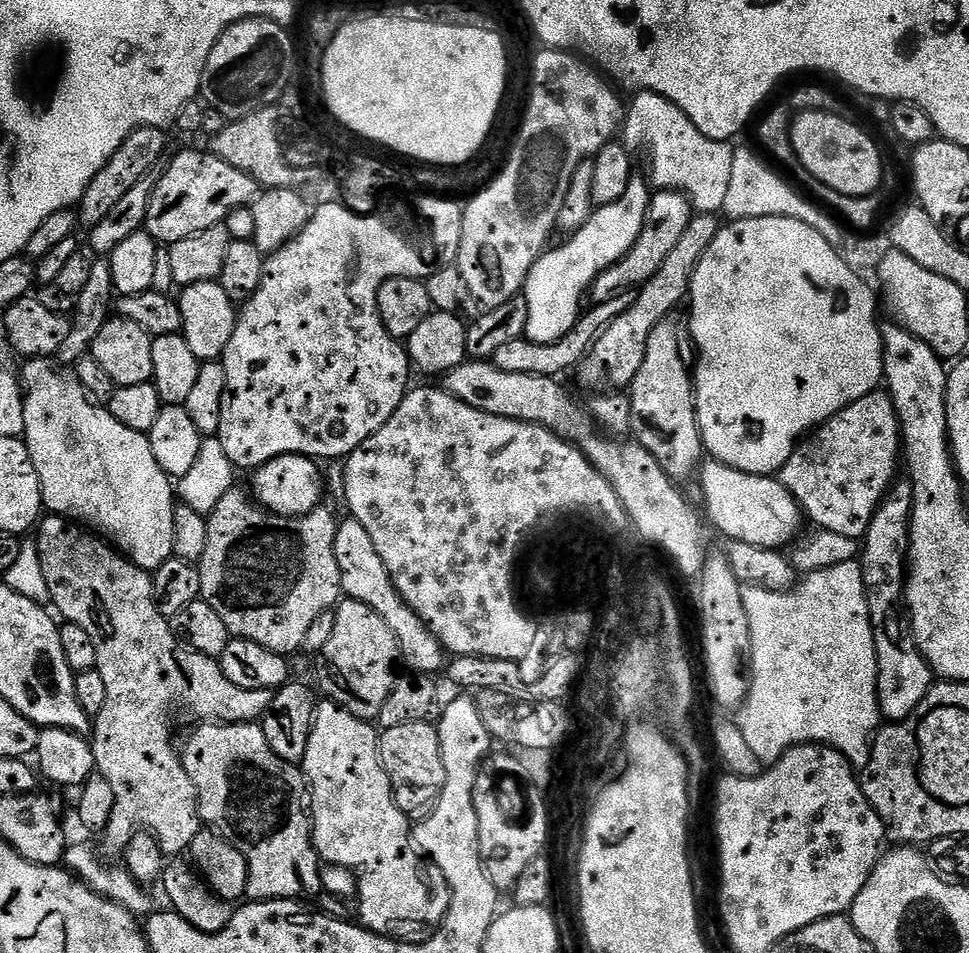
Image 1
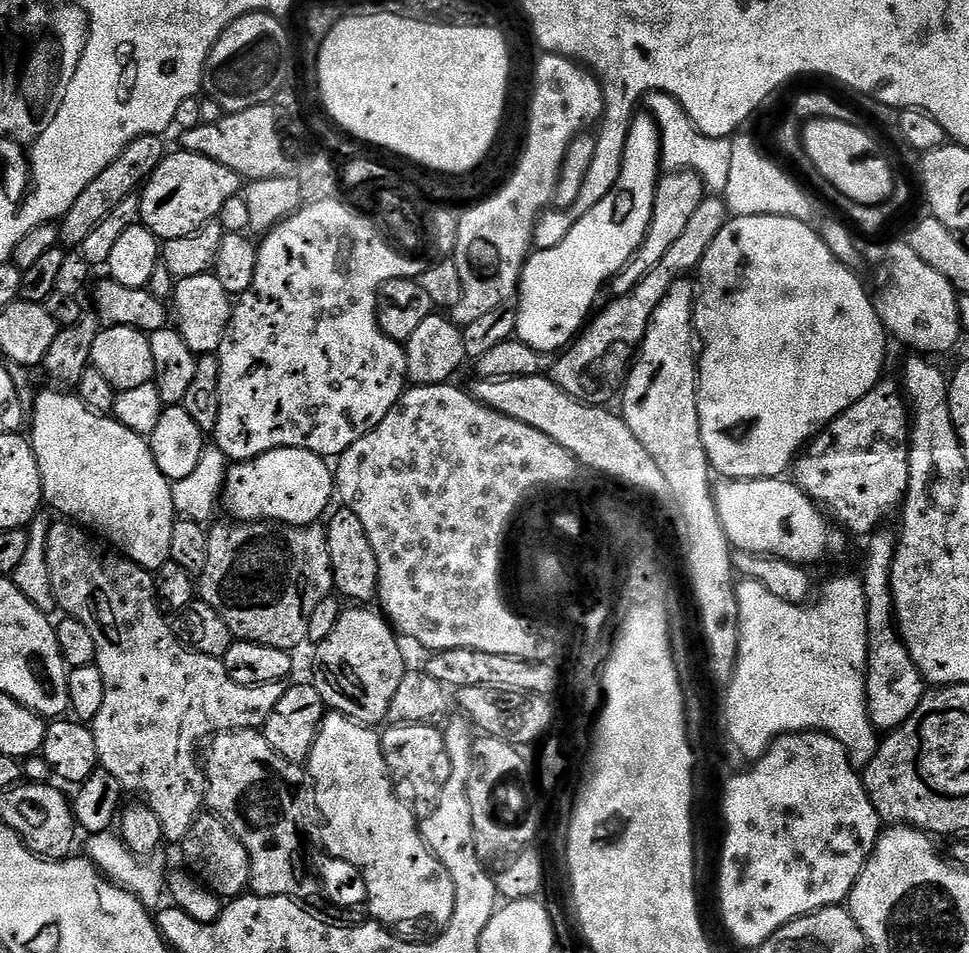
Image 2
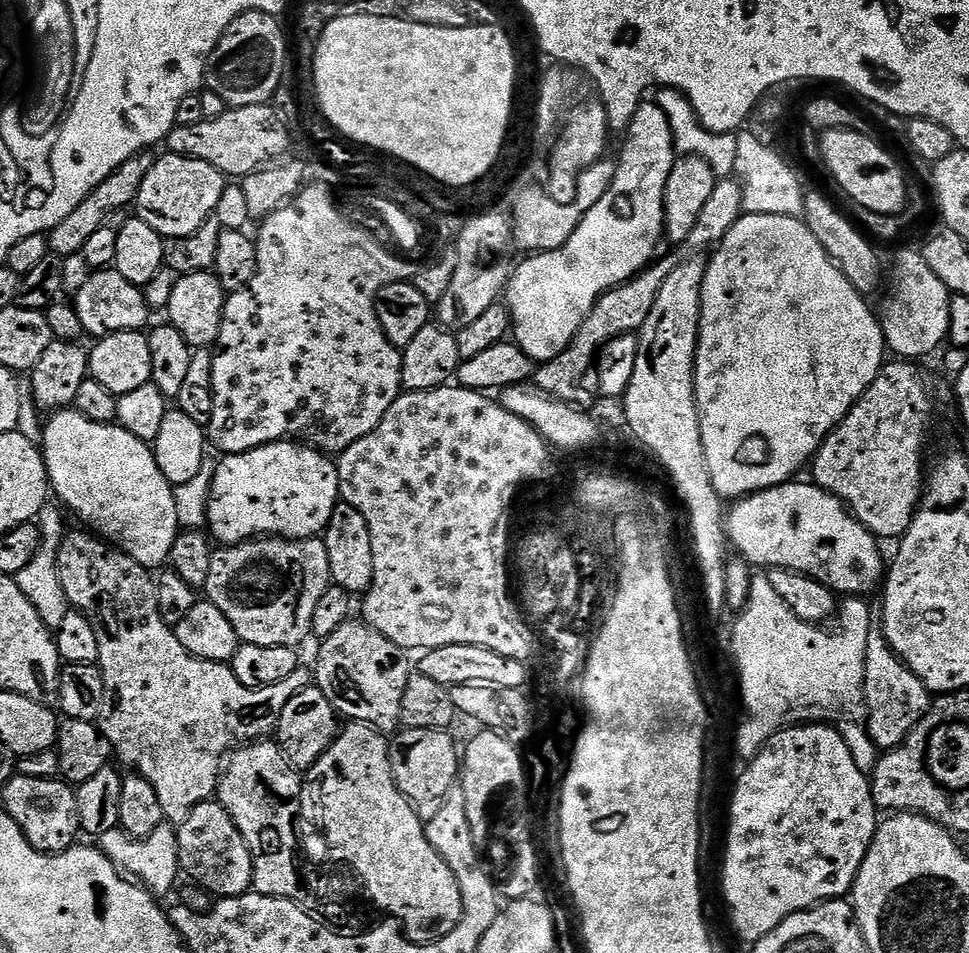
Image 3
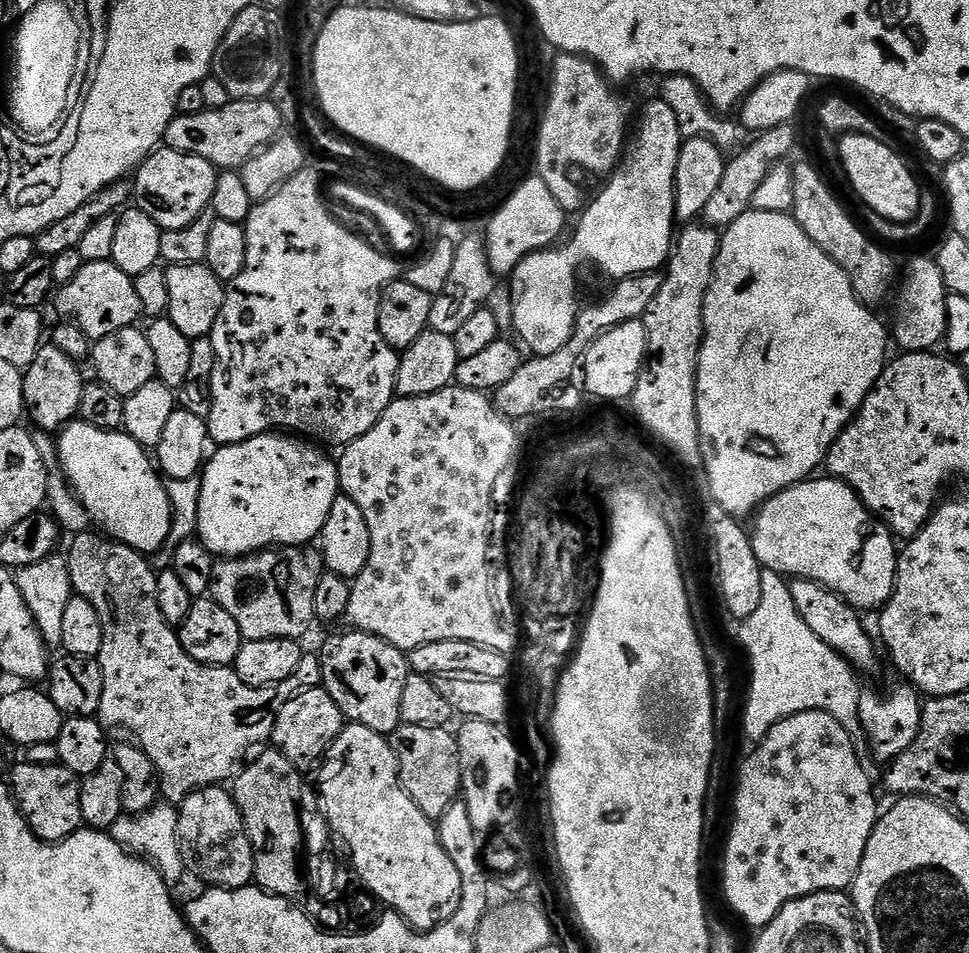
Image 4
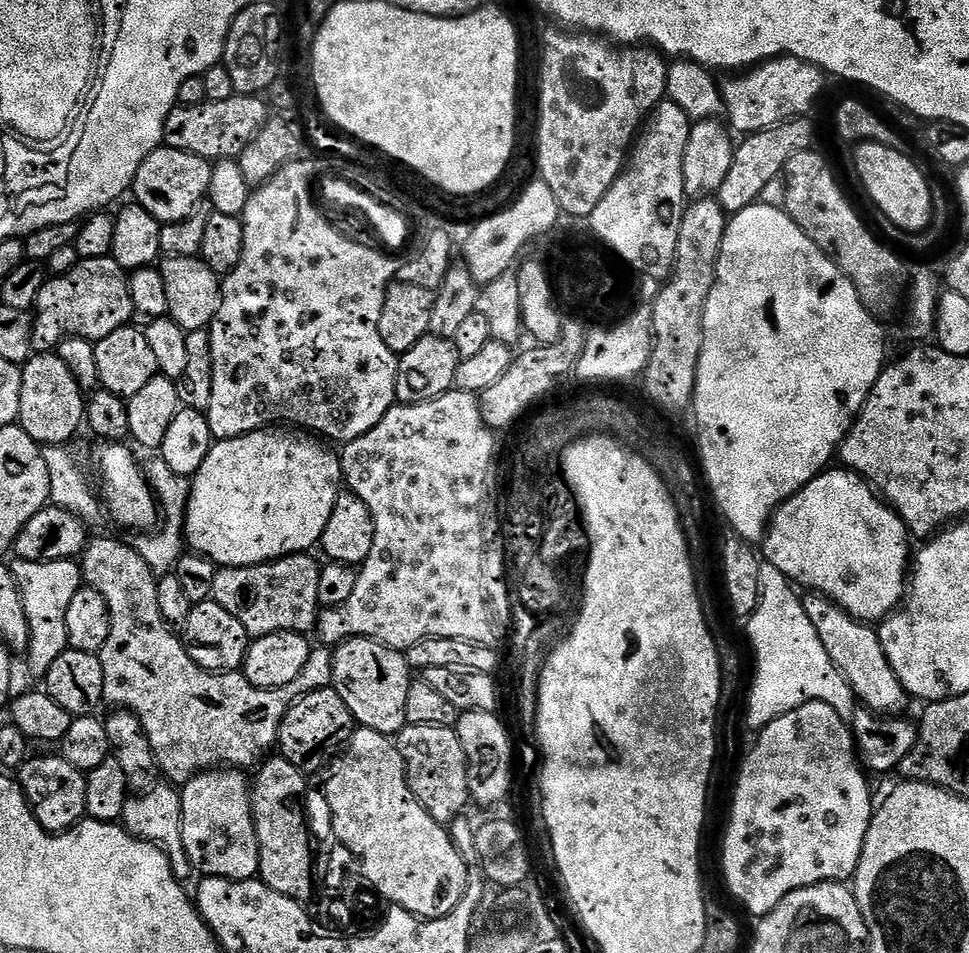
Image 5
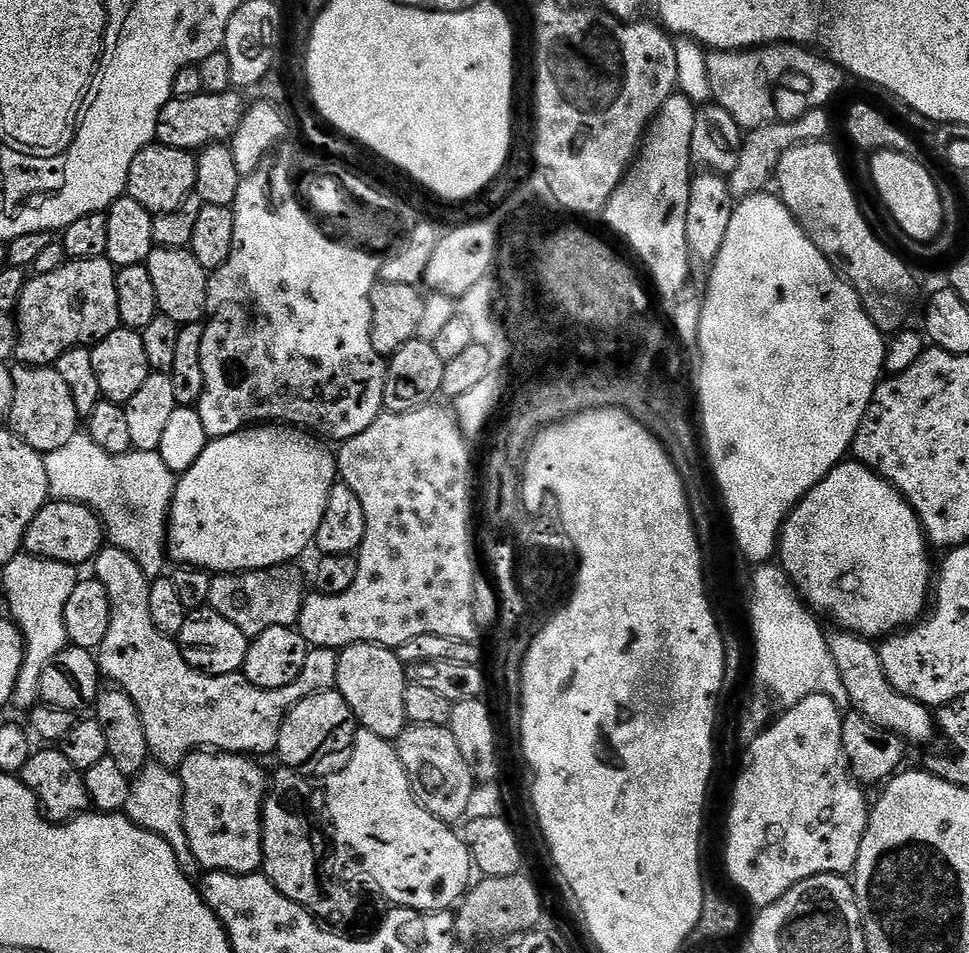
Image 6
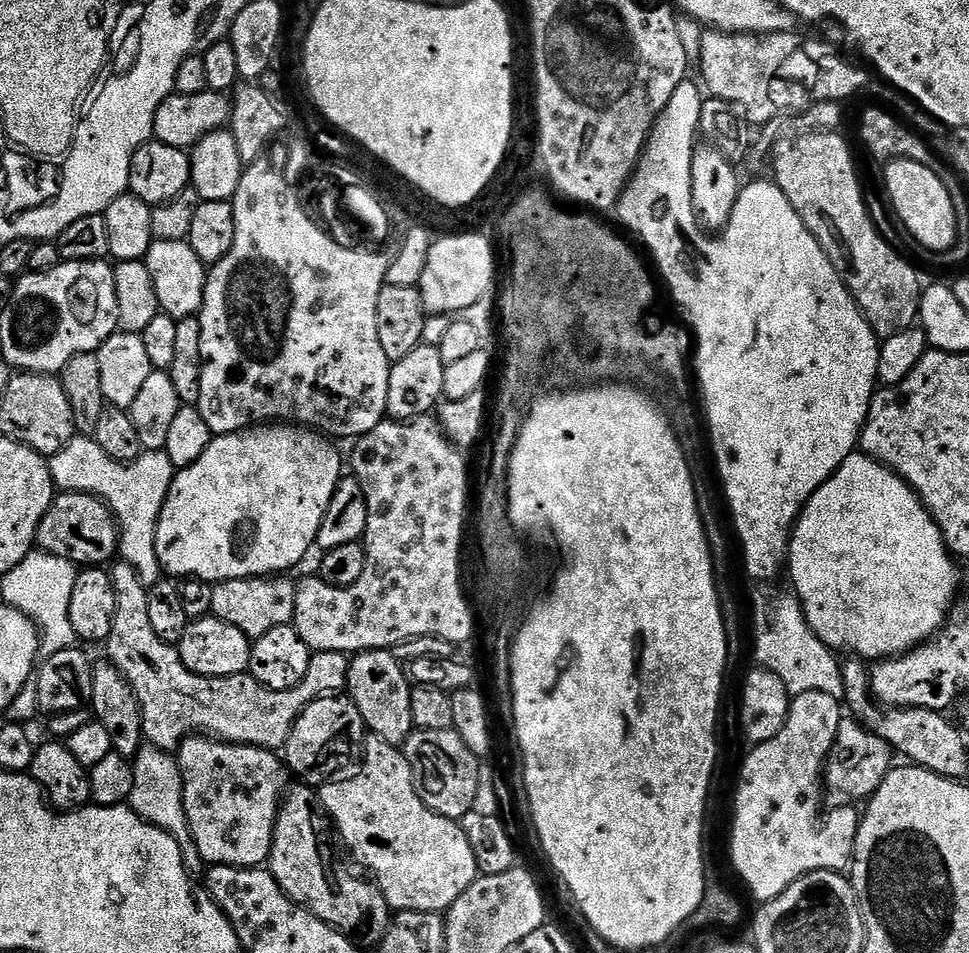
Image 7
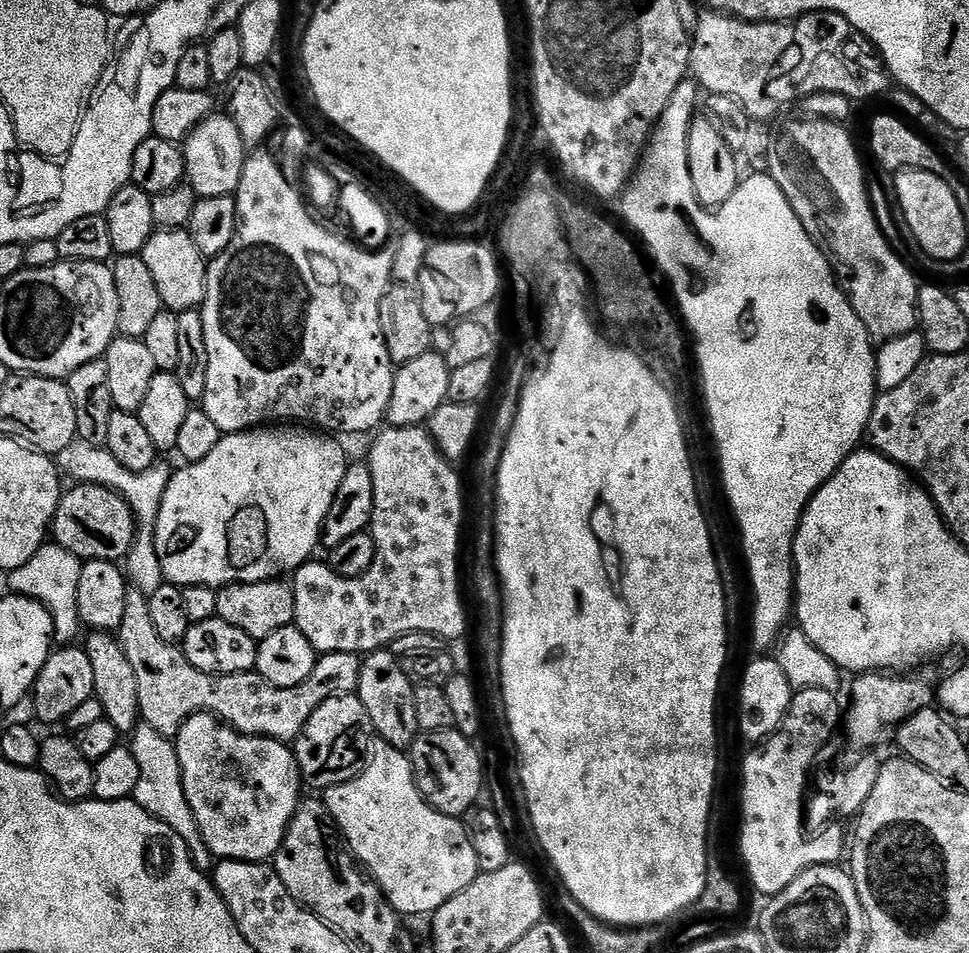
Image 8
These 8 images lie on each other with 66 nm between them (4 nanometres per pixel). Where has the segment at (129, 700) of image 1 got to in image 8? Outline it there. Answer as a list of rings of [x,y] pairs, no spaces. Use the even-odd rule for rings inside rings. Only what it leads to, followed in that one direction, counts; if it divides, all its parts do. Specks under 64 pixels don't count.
[[[135,590],[129,591],[118,639],[126,658],[130,658],[134,675],[138,677],[138,702],[143,723],[169,738],[175,738],[181,726],[194,714],[210,712],[242,734],[295,742],[310,714],[314,714],[314,710],[318,710],[326,698],[355,693],[362,663],[355,652],[323,653],[317,659],[314,670],[310,670],[310,678],[289,688],[276,688],[255,670],[229,676],[211,676],[190,666],[177,645],[162,642],[162,638],[154,634],[147,599]]]

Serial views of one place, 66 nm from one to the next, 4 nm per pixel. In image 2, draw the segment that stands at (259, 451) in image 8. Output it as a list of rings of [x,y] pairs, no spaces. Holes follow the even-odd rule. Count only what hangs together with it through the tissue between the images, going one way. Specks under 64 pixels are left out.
[[[279,448],[229,467],[222,508],[236,522],[293,524],[301,528],[317,523],[319,516],[329,511],[331,500],[334,500],[333,465],[305,448]]]

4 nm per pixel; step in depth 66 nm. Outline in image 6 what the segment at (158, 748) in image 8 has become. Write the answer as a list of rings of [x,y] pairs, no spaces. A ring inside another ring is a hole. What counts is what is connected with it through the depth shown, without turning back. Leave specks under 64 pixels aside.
[[[149,762],[132,780],[132,793],[126,802],[124,812],[139,828],[158,834],[172,847],[178,858],[178,866],[189,878],[201,875],[202,869],[198,858],[194,858],[194,850],[190,850],[190,838],[186,838],[184,787],[179,775],[173,769],[164,764]]]

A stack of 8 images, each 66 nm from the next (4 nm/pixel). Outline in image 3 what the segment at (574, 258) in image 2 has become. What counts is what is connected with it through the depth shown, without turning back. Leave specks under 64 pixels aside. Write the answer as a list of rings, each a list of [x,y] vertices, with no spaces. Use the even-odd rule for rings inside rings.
[[[642,102],[636,108],[626,135],[620,156],[616,160],[614,182],[610,190],[602,194],[602,202],[594,206],[580,219],[580,225],[558,250],[529,255],[520,265],[515,265],[506,289],[506,303],[512,314],[514,343],[534,362],[557,358],[570,346],[578,334],[580,325],[605,292],[631,280],[646,268],[657,255],[659,240],[664,230],[664,202],[666,180],[677,158],[674,138],[670,130],[670,118],[654,102]]]

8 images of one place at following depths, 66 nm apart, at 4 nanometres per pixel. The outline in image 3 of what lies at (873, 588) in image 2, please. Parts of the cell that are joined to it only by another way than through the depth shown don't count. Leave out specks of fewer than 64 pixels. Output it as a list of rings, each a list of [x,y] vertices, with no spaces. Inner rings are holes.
[[[874,626],[866,638],[864,659],[864,707],[869,738],[877,749],[891,750],[898,747],[914,730],[917,722],[928,711],[930,693],[926,685],[898,658],[896,651],[884,636],[884,629]]]

